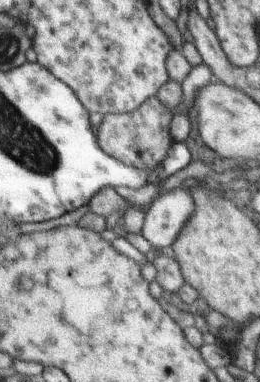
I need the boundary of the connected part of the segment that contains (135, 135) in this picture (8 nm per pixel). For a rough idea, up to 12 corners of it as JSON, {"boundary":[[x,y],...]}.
{"boundary":[[157,96],[105,115],[98,145],[154,169],[171,151],[172,110]]}

